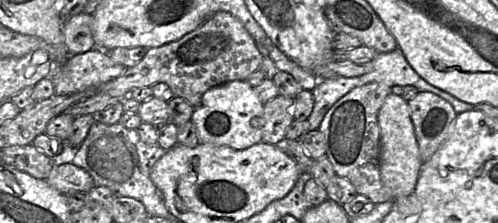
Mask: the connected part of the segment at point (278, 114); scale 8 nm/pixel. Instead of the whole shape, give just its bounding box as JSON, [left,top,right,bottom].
[262,95,296,145]

